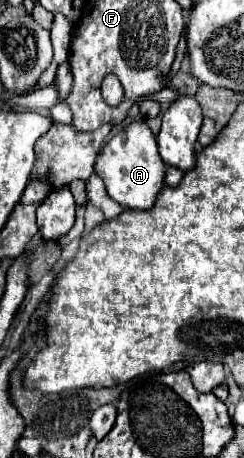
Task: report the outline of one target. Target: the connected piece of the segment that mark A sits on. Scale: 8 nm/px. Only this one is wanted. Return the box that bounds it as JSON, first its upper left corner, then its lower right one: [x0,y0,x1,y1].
[94,122,166,210]

